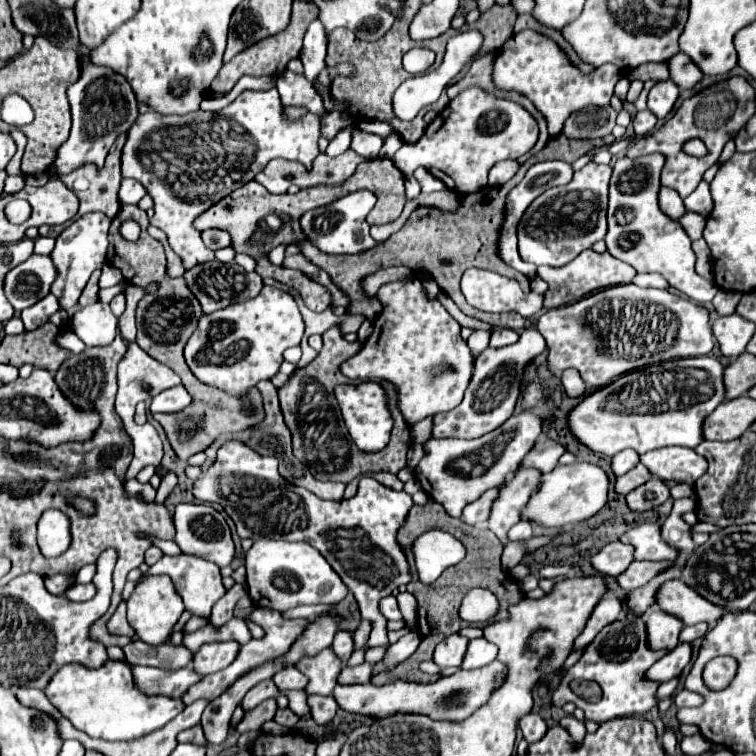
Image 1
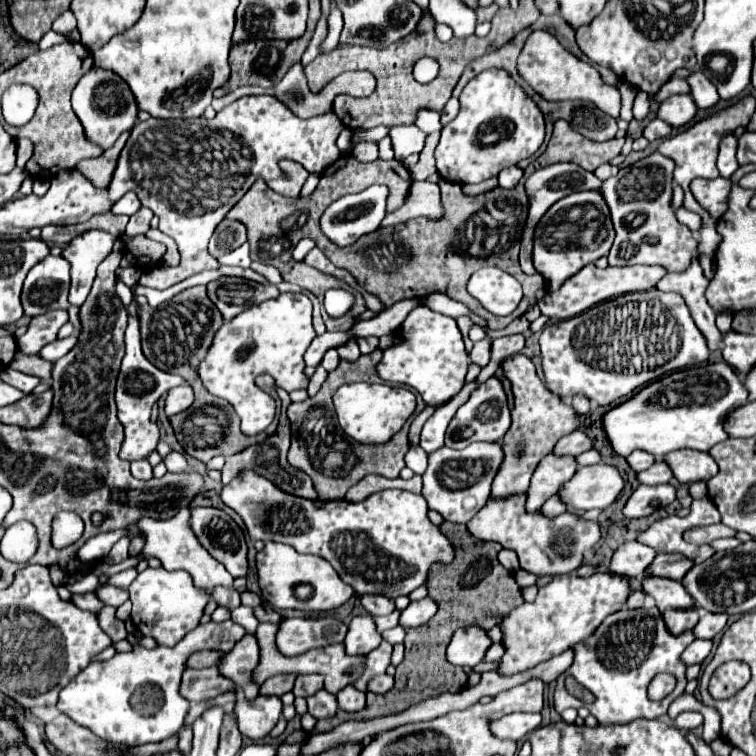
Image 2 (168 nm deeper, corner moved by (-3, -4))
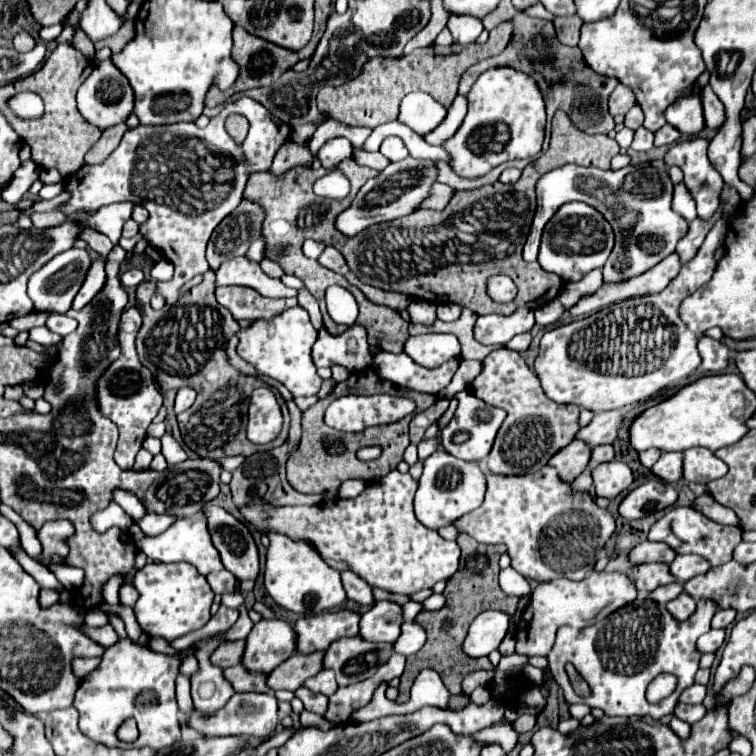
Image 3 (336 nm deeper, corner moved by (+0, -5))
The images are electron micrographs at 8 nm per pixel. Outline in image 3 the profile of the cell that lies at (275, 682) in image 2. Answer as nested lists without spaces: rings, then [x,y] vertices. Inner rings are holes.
[[[296,652],[296,656],[290,656],[286,662],[282,662],[270,676],[268,686],[272,690],[298,690],[304,680],[310,676],[316,676],[322,670],[324,652],[312,652],[308,656],[302,656],[302,652]]]

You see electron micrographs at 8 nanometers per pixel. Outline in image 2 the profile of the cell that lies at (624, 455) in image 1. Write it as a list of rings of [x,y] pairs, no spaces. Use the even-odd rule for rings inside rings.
[[[633,451],[627,457],[627,463],[633,471],[643,471],[643,469],[649,469],[655,463],[655,457],[651,453],[645,453],[645,451]]]

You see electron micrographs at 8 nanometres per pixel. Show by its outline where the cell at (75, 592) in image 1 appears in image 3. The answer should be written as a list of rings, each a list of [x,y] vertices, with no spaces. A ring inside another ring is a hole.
[[[126,584],[126,586],[120,588],[120,604],[124,604],[124,606],[136,604],[138,596],[140,596],[140,594],[136,592],[136,588],[132,588],[132,584]]]

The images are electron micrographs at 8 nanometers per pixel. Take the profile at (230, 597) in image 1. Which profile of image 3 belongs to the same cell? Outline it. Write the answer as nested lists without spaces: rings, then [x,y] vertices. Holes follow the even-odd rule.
[[[222,568],[220,572],[210,572],[206,576],[210,588],[216,592],[216,594],[224,594],[224,592],[232,592],[234,590],[234,584],[236,584],[236,578],[232,576],[232,572],[228,572],[226,568]]]

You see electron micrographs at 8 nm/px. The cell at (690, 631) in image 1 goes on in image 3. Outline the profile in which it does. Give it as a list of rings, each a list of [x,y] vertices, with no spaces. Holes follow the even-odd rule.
[[[732,608],[718,610],[716,616],[712,618],[712,628],[726,628],[734,622],[734,618],[736,618],[736,610],[732,610]]]

